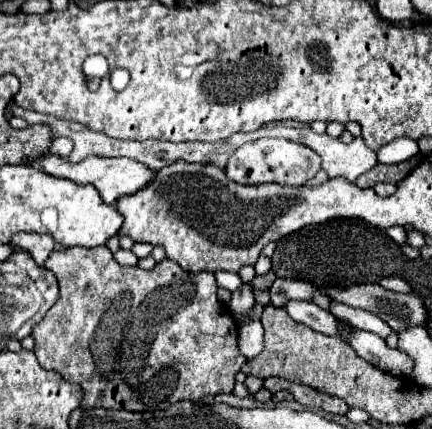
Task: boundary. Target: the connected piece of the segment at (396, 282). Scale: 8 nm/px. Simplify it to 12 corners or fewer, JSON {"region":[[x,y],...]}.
{"region":[[396,275],[384,277],[379,284],[392,291],[408,293],[410,285]]}

